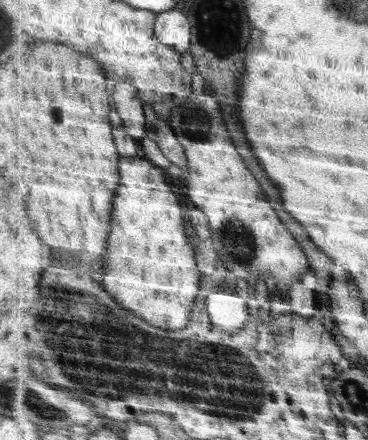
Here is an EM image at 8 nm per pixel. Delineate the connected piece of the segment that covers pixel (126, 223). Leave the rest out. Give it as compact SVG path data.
M143 156L122 157L121 195L117 197L117 215L113 215L103 286L107 287L106 290L118 303L137 314L139 319L145 319L145 322L167 331L185 329L192 323L204 277L200 264L197 263L196 247L191 245L191 237L187 235L185 227L185 215L188 212L181 205L181 198L177 197L177 193L167 183L163 168Z

